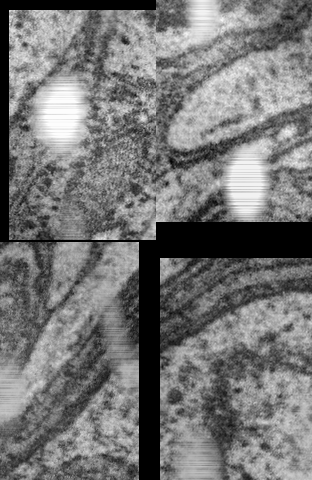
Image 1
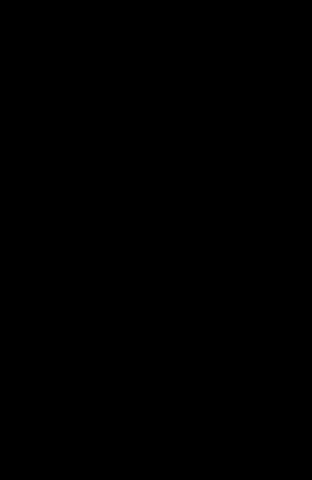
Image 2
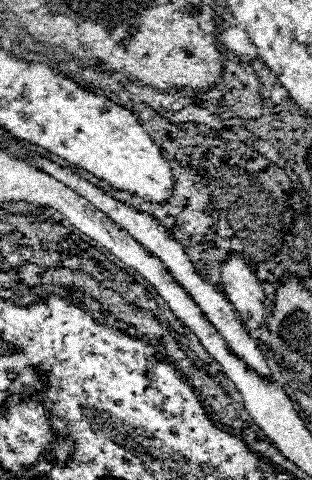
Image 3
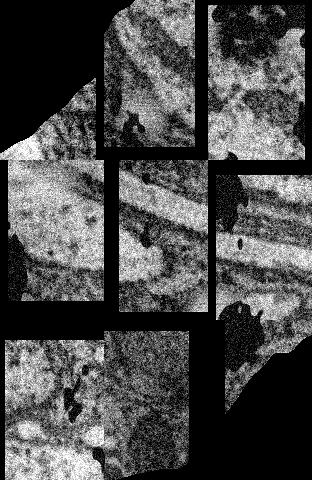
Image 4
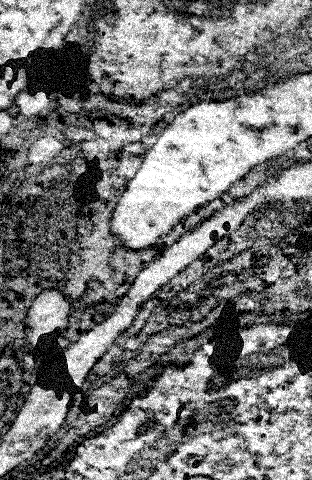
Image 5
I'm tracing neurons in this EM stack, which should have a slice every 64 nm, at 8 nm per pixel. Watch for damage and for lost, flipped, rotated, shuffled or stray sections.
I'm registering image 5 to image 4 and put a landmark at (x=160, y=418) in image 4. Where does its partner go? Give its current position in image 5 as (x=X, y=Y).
(x=0, y=177)

